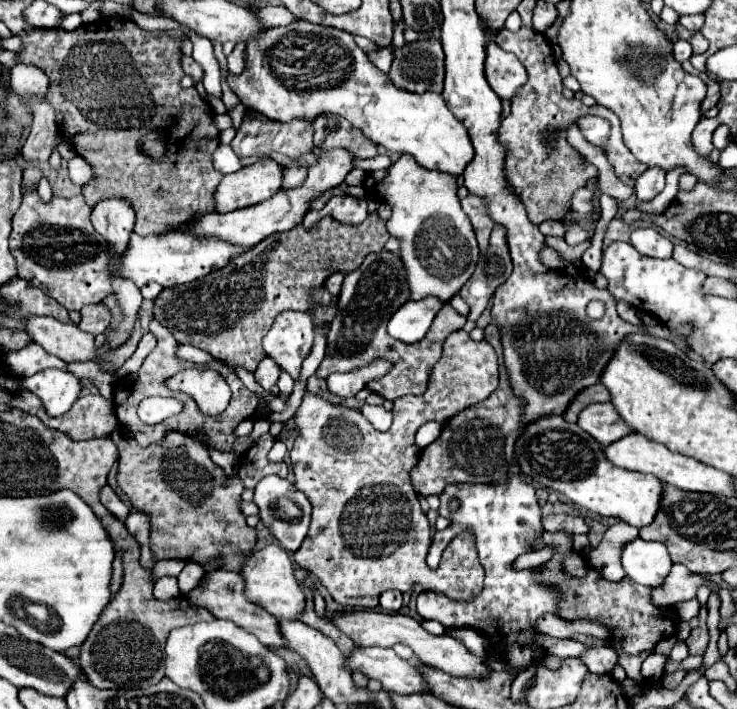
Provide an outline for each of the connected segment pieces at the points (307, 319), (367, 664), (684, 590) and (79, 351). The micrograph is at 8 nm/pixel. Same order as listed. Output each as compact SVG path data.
M283 311L263 339L265 353L273 357L293 379L299 377L301 365L313 347L311 313Z
M355 649L347 657L347 669L379 679L389 693L431 693L427 681L411 661L401 659L393 649Z
M675 563L671 569L671 575L667 577L663 589L653 589L651 591L651 603L657 607L671 607L679 601L693 599L695 591L699 585L707 585L711 591L719 591L719 587L705 577L699 577L695 573L689 573L685 565Z
M27 317L25 331L27 335L41 345L47 353L73 363L73 361L95 361L97 347L95 337L83 333L73 323L63 323L53 317Z

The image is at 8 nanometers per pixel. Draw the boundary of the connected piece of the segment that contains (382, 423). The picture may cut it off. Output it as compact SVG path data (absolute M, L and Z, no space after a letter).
M363 403L359 411L363 413L363 417L365 417L375 429L387 431L387 429L391 427L391 419L393 419L391 411L385 411L383 407L371 407L371 405L367 405L367 403Z

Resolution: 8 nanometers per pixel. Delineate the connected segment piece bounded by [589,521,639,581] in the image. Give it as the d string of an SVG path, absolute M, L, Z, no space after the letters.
M615 523L611 529L605 531L601 543L597 549L589 555L589 565L597 569L605 579L609 581L621 581L625 577L625 571L621 567L621 551L625 543L631 543L637 539L639 529L627 525L627 523Z

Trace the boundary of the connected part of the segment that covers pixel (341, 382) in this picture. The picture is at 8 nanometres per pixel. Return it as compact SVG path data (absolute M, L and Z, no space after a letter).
M377 357L361 369L355 369L349 373L333 373L331 377L327 377L327 383L335 395L339 395L341 399L347 399L357 395L363 387L367 387L367 383L381 379L385 373L391 371L391 367L393 367L391 361Z

